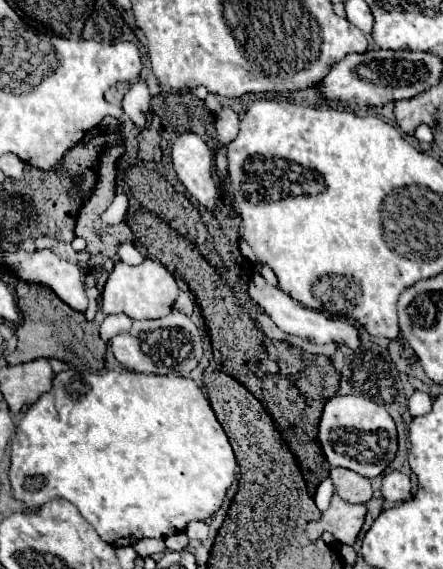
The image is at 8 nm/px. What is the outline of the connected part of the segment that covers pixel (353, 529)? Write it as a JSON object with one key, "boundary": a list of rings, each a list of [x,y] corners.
{"boundary":[[[334,495],[330,507],[322,513],[320,521],[310,521],[306,525],[308,539],[316,541],[324,531],[328,531],[336,537],[336,541],[354,545],[364,523],[364,515],[366,515],[364,505],[352,505],[348,501],[342,501],[338,495]]]}

